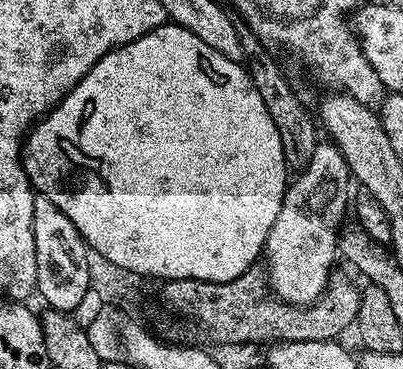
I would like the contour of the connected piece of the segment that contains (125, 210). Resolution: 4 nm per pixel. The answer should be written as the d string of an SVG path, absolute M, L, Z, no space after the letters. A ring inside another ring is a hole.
M165 22L154 30L142 34L134 42L124 44L120 48L111 48L84 77L60 99L46 116L41 116L32 125L22 144L22 163L28 180L35 191L54 202L70 221L78 228L78 233L85 240L91 251L102 254L109 264L120 268L133 277L153 276L159 282L169 280L205 280L206 282L230 282L230 278L238 278L247 268L253 267L261 259L265 251L267 235L274 225L272 220L272 132L278 132L278 126L272 128L274 118L266 110L266 102L262 102L262 94L254 86L248 76L248 68L243 63L226 58L226 54L218 54L211 46L206 46L202 38L190 34L182 26ZM200 88L209 88L212 92L220 92L224 88L224 112L216 100L204 100L200 104ZM224 120L224 140L220 137L220 123ZM224 176L224 192L216 188L216 180ZM224 196L224 212L195 212L203 204L212 204Z

